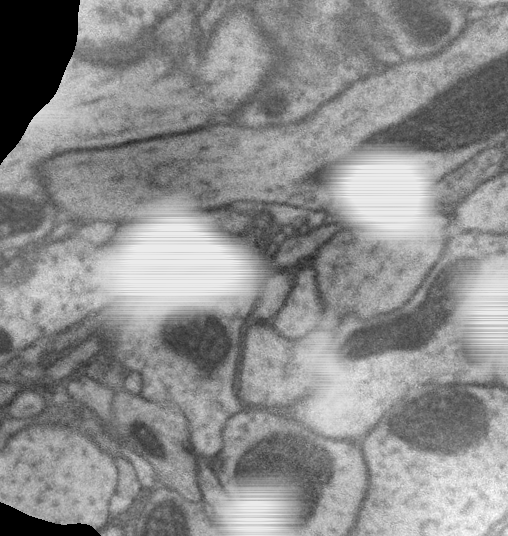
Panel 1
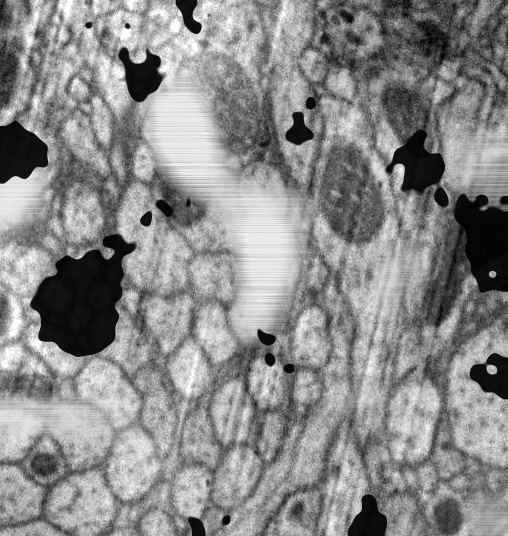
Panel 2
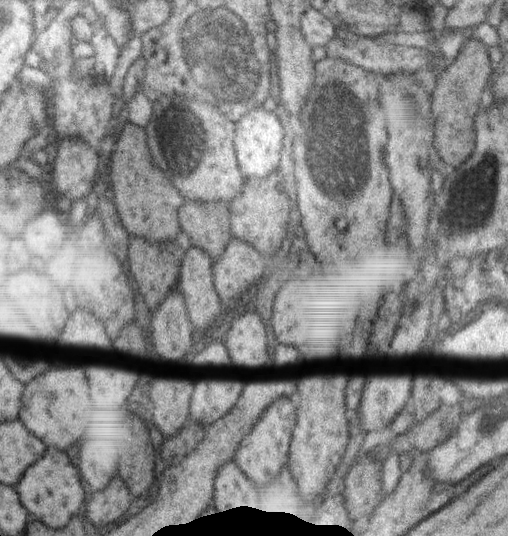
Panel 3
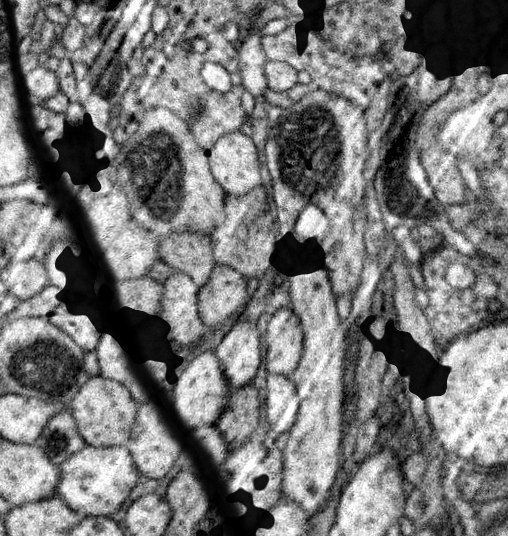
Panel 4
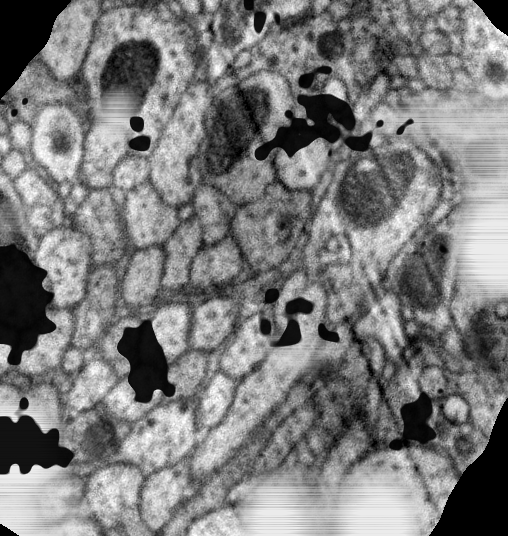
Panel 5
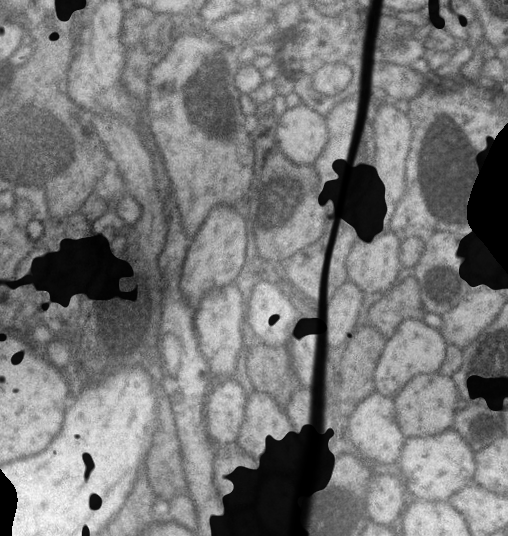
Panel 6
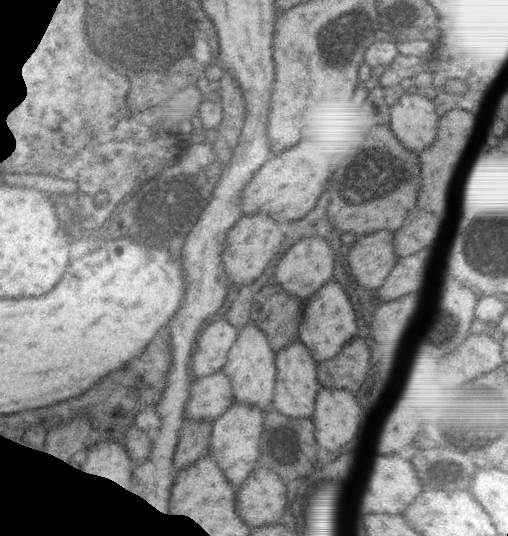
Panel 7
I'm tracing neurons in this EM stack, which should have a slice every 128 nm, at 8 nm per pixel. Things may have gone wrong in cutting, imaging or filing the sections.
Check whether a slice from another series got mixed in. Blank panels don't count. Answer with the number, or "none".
1

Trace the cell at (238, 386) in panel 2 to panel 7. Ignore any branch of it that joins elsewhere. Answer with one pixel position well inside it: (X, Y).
(327, 324)

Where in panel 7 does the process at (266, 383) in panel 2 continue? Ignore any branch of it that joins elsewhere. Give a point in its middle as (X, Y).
(306, 268)

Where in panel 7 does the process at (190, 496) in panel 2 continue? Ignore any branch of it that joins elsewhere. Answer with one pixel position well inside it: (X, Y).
(337, 412)

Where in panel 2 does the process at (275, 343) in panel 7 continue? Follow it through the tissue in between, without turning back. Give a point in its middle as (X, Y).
(273, 425)

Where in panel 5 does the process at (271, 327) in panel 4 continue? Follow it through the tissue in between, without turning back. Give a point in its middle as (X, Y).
(253, 341)

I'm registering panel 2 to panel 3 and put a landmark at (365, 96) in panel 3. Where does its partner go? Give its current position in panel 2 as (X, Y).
(362, 131)

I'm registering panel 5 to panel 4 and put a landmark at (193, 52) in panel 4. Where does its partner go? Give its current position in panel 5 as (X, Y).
(336, 56)

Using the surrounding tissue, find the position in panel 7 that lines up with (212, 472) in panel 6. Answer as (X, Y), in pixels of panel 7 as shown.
(176, 392)

